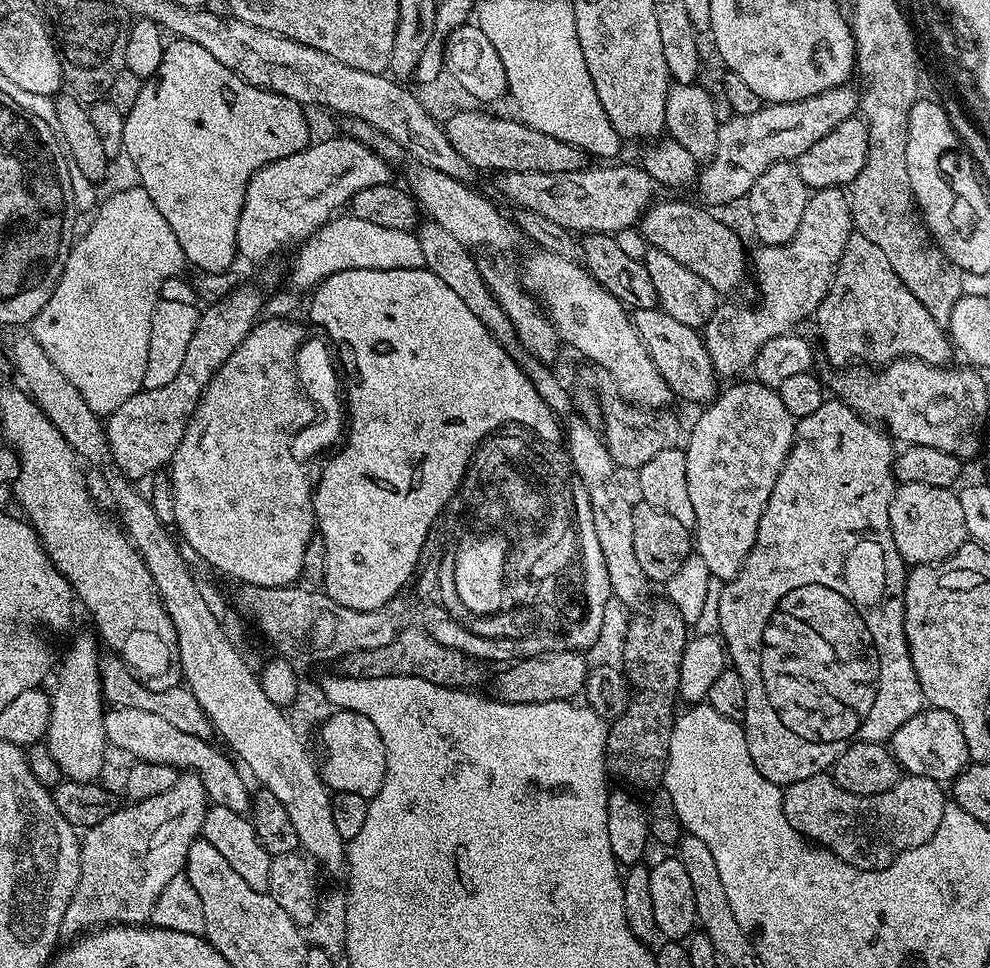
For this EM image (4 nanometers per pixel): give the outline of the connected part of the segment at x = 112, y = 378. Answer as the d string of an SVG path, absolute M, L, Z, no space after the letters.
M133 186L133 188L124 188L121 192L114 193L104 205L101 203L95 209L92 217L94 217L92 225L85 230L84 237L81 240L79 237L73 243L72 249L69 250L68 257L66 258L66 266L54 286L51 298L46 302L46 306L42 306L40 313L32 319L30 335L36 340L38 346L52 359L56 369L82 394L82 398L88 403L90 410L96 413L97 417L107 418L112 415L112 412L118 406L122 406L122 402L126 402L126 398L130 398L135 392L139 392L144 388L146 358L150 354L150 322L152 321L152 311L158 297L161 295L160 287L171 276L178 275L183 268L186 268L186 261L182 246L178 246L178 240L174 238L174 232L170 230L166 218L162 218L162 214L158 214L158 206L154 206L150 194L146 194L144 188Z

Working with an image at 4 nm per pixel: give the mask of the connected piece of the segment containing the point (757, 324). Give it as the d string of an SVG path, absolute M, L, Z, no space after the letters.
M841 187L819 188L809 195L802 220L798 222L798 234L794 234L791 242L783 245L779 250L760 250L764 252L758 253L756 260L754 256L754 276L756 272L761 286L765 288L765 308L721 307L702 329L705 348L721 377L736 376L743 368L751 369L752 361L766 341L787 333L791 329L788 328L791 324L796 323L803 316L811 317L815 313L824 301L824 295L828 293L832 276L836 273L836 267L842 258L842 250L846 250L846 242L853 234L851 201Z

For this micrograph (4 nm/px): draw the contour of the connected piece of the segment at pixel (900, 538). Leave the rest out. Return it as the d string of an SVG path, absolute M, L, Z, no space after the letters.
M900 484L892 494L888 513L894 546L898 546L898 554L908 566L939 564L948 556L953 556L969 539L962 502L952 488Z

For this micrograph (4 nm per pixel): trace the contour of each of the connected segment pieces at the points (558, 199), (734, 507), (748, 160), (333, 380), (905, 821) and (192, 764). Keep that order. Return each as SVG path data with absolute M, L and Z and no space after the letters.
M639 163L620 164L617 168L591 168L585 166L576 172L501 172L495 177L496 192L505 196L517 209L536 211L537 214L564 227L571 234L589 232L606 232L615 234L626 228L639 225L641 216L653 203L652 187L654 181L651 173Z
M751 382L752 384L736 384L733 388L728 388L719 393L711 403L703 409L705 411L696 420L696 425L692 428L692 433L688 436L688 448L683 449L686 458L686 490L690 494L690 506L694 510L694 552L702 558L702 562L706 562L709 577L720 579L720 582L727 582L736 577L740 569L744 566L744 559L748 553L752 551L754 542L756 541L756 531L758 530L758 522L762 516L762 510L766 506L766 502L772 493L774 482L778 478L778 474L782 470L782 466L786 462L788 452L792 449L796 438L796 420L792 418L790 411L786 410L779 398L777 389L767 388L765 384L759 382Z
M852 86L831 88L830 90L789 104L765 103L754 114L749 116L729 115L729 120L719 125L716 130L716 146L710 159L699 169L698 185L700 192L709 200L707 203L728 204L731 200L743 201L758 177L772 164L780 161L795 162L798 157L810 150L814 142L826 138L843 120L849 120L858 108L858 92Z
M307 337L295 354L295 372L300 388L317 408L316 419L312 420L310 426L292 436L291 453L296 461L303 464L309 463L308 460L328 449L339 436L341 439L344 430L344 406L337 394L338 376L330 354L331 347L323 337L317 337Z
M821 774L802 778L802 782L794 782L783 789L784 813L790 826L799 830L805 838L811 838L815 843L829 848L837 859L846 864L859 868L862 872L869 872L871 868L885 868L905 848L912 848L932 837L941 821L946 803L945 789L943 792L940 788L943 787L939 780L905 775L893 788L882 794L859 796L840 787L831 775Z
M112 706L104 713L104 738L111 747L113 744L121 748L145 764L168 764L177 770L198 773L212 804L224 805L240 815L251 809L252 794L239 777L236 764L214 745L207 744L203 735L189 732L158 714L150 714L150 710Z

